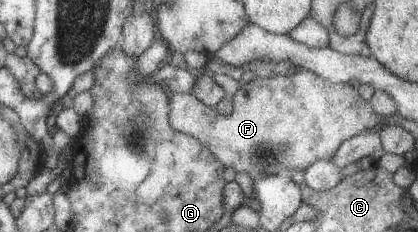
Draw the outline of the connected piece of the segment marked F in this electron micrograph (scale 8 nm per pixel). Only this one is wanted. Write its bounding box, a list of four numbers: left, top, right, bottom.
[168,67,400,184]

